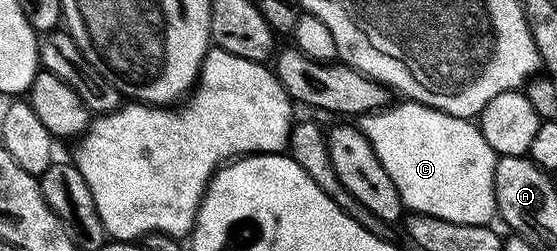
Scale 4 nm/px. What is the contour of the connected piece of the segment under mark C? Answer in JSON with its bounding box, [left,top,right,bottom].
[358,103,500,226]

